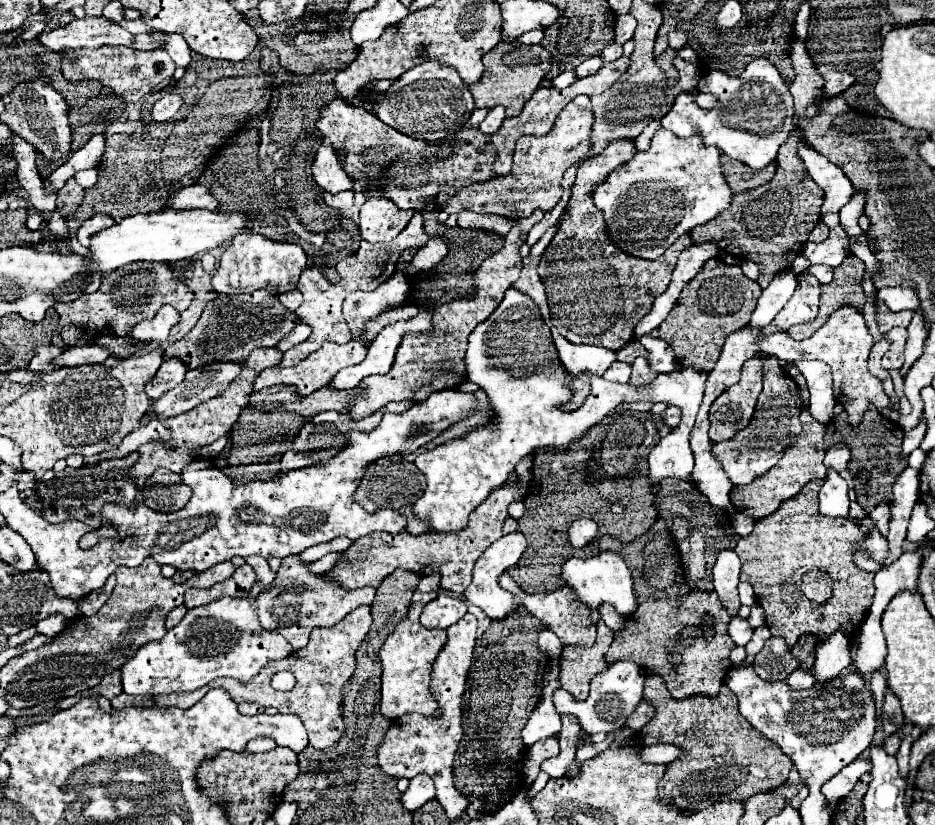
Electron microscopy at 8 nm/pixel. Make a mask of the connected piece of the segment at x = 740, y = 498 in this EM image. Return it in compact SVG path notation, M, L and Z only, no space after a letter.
M808 407L802 409L800 423L802 423L802 433L800 433L798 441L782 455L782 459L770 471L766 471L766 475L760 475L760 479L754 479L752 483L734 487L730 491L730 501L736 507L736 511L760 521L760 519L772 515L782 505L782 501L792 499L810 479L816 479L816 477L824 479L826 465L822 461L824 461L824 431L826 431L826 425L820 425L810 415Z

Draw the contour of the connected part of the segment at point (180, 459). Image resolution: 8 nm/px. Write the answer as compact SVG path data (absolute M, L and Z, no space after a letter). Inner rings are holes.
M276 347L270 348L256 348L250 357L246 359L244 363L244 369L242 373L226 387L226 391L222 391L218 397L202 403L200 407L194 407L192 411L186 411L182 415L176 415L176 417L170 417L166 421L166 427L172 431L172 441L170 445L168 443L146 443L142 447L138 447L138 453L140 458L138 463L134 465L134 479L136 479L136 485L142 487L142 483L146 481L146 477L150 477L150 473L154 473L158 467L166 467L168 471L174 471L174 473L180 473L192 459L194 459L194 453L198 451L198 447L202 445L210 445L214 443L216 439L224 437L230 433L232 425L236 423L240 411L248 405L248 395L252 393L252 381L254 377L264 371L266 367L273 367L281 362L283 353L276 351Z

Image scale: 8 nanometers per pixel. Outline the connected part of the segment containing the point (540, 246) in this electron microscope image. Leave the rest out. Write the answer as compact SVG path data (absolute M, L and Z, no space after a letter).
M550 229L550 231L548 231L548 233L546 233L546 235L536 243L536 245L532 245L532 247L530 247L530 257L540 257L540 255L542 255L542 251L548 247L550 239L554 237L554 233L556 233L556 231L552 231L552 229Z

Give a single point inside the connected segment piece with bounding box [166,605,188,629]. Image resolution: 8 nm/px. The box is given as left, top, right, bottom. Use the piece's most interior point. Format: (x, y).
(176, 615)

